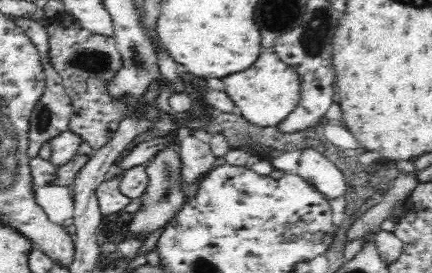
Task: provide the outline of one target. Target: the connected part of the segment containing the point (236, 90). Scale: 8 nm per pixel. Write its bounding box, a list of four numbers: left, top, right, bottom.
[222,51,301,126]

